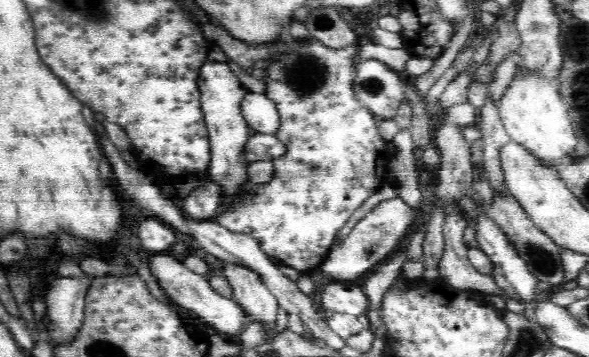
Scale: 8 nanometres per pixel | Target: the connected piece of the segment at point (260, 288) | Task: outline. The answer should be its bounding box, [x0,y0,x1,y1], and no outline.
[223,263,280,340]

